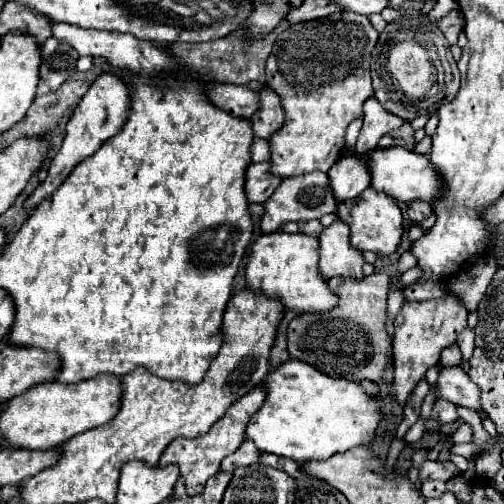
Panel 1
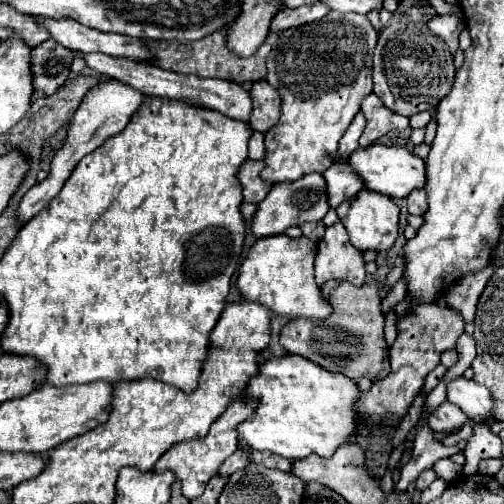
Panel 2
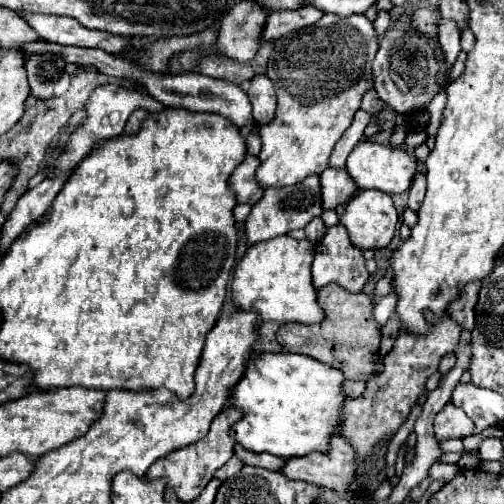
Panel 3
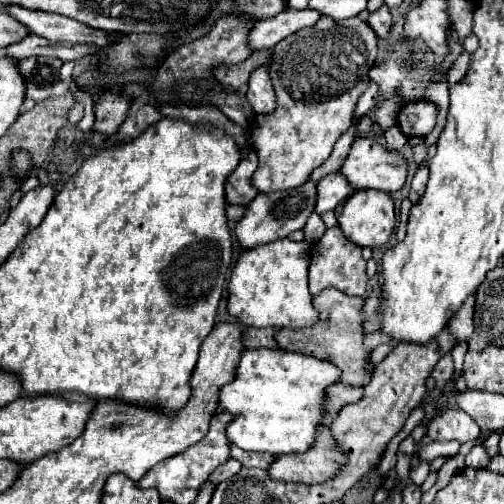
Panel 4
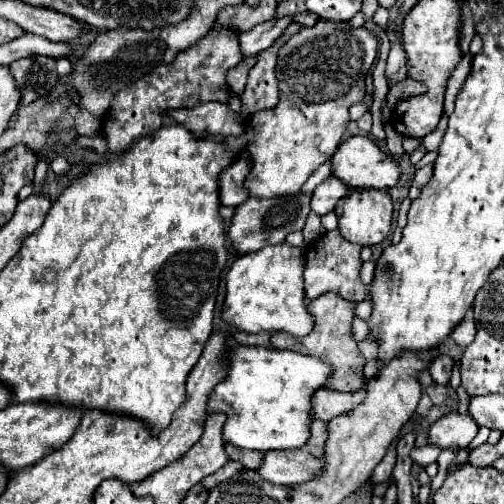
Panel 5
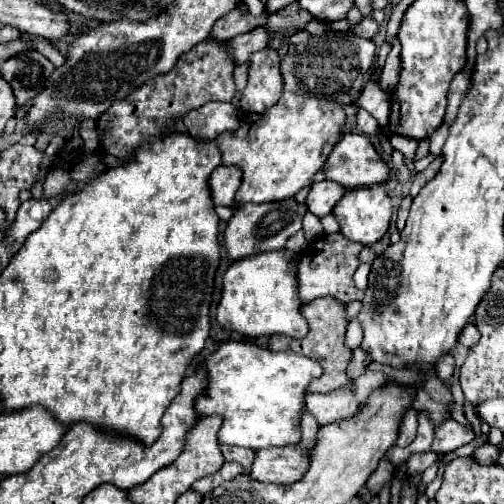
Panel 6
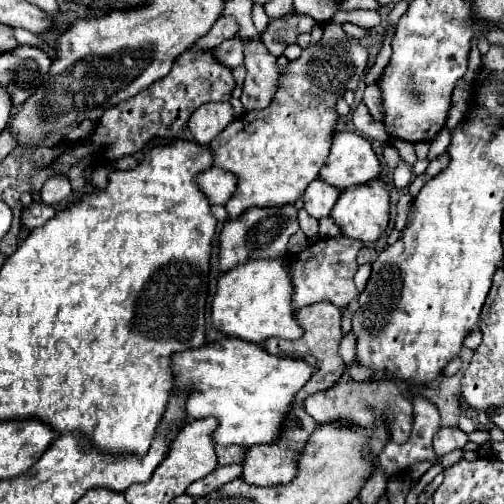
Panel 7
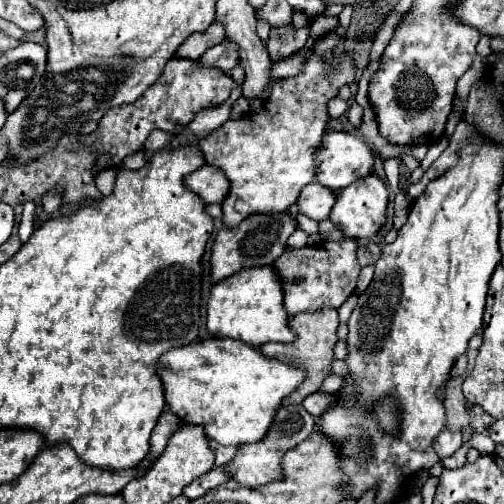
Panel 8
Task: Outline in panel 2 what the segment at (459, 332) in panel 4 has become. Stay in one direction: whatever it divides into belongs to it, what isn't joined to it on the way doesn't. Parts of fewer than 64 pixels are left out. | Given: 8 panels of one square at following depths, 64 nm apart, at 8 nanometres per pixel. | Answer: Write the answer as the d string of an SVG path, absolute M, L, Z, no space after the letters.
M488 266L488 272L476 272L476 276L464 276L464 280L456 280L456 284L444 294L446 306L462 314L464 322L470 324L474 320L476 302L480 298L480 292L484 290L484 284L492 276L494 266Z

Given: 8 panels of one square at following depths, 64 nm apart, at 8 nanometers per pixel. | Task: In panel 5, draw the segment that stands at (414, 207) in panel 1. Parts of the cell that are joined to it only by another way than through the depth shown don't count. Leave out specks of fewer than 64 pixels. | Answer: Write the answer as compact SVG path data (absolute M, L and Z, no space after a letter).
M428 164L428 166L420 168L420 170L416 170L414 180L412 180L412 186L410 186L410 198L416 198L416 196L420 194L420 190L422 190L422 186L430 182L430 178L432 178L432 170L434 170L432 164Z

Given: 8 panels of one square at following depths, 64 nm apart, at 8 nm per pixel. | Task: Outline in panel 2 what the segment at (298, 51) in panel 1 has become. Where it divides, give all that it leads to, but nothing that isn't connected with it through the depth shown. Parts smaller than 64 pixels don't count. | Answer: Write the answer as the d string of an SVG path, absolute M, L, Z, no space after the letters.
M334 14L324 16L318 22L286 30L278 36L276 46L268 56L268 76L266 80L278 90L282 98L280 120L274 128L270 128L266 136L266 168L260 172L260 178L270 184L294 182L300 176L310 172L322 174L326 168L334 164L334 154L338 150L338 142L352 118L360 110L360 104L366 94L372 92L372 54L378 42L378 32L370 24L370 20L362 14L350 14L350 22L344 22Z

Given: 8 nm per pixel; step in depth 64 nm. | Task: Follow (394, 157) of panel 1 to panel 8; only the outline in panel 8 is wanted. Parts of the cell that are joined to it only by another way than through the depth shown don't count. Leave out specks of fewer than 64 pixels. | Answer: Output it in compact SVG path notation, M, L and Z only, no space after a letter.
M326 132L314 160L316 180L330 190L340 190L368 176L374 164L372 148L348 132Z

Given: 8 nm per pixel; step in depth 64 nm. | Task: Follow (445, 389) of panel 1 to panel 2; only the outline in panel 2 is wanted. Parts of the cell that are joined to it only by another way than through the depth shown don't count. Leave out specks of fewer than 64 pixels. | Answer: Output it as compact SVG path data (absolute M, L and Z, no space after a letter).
M462 376L448 386L448 400L462 408L476 424L488 424L494 418L496 400L492 392Z

